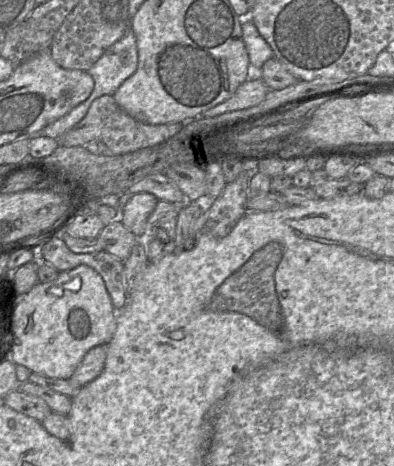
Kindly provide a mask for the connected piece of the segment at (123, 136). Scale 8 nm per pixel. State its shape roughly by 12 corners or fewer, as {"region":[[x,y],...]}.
{"region":[[113,95],[92,102],[83,119],[55,140],[100,140],[112,155],[161,144],[183,123],[142,123]]}

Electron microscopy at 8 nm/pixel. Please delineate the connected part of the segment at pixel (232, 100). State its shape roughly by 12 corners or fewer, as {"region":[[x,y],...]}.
{"region":[[246,80],[228,100],[199,117],[212,118],[261,103],[269,88]]}

